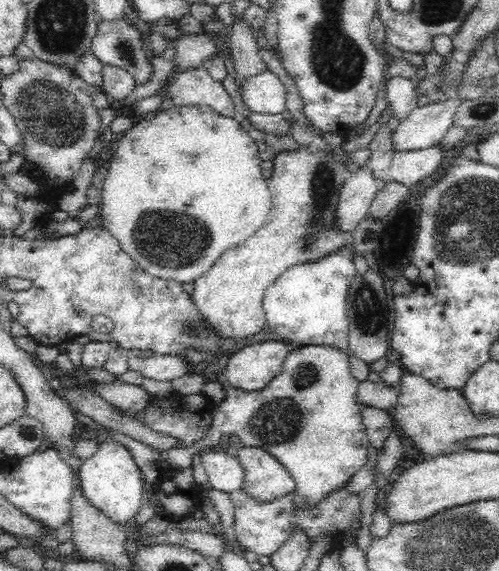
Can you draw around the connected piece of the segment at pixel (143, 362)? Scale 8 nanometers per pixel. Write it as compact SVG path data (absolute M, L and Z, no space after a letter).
M131 349L128 353L128 367L139 372L143 378L155 381L169 381L186 375L192 369L189 361L182 357L159 355L149 350Z

